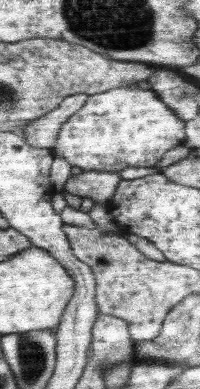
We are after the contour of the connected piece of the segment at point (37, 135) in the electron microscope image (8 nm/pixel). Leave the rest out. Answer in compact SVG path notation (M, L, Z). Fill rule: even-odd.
M76 93L65 97L56 109L40 119L28 121L28 126L18 132L27 138L30 146L54 149L60 126L84 105L87 96L87 93Z

